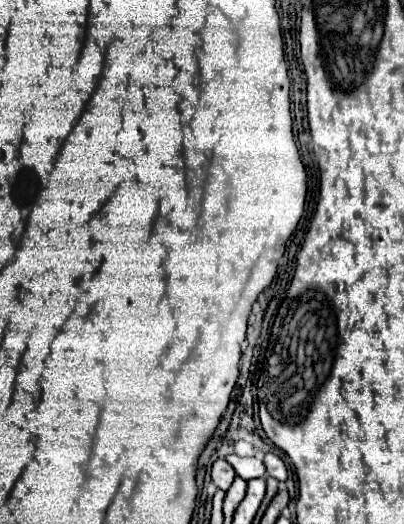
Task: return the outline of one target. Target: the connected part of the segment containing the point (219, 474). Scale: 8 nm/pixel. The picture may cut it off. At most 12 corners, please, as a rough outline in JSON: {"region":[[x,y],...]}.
{"region":[[224,459],[214,461],[212,481],[228,491],[236,471]]}

